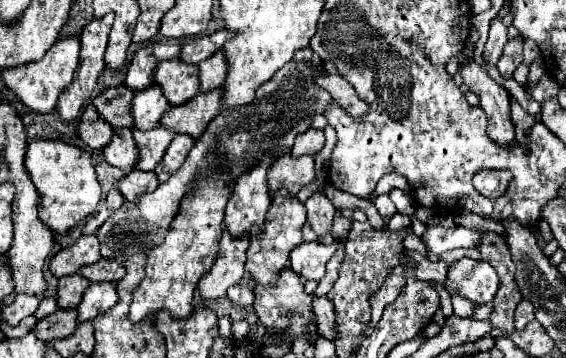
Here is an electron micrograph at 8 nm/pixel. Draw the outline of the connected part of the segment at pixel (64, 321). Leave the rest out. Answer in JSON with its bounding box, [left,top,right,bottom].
[33,310,77,342]

